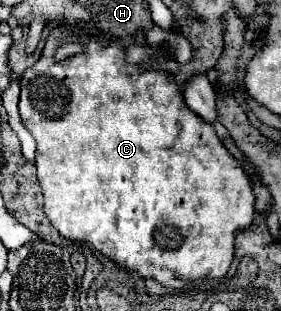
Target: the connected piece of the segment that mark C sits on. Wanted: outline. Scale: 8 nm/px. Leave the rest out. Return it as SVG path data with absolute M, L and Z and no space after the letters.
M57 28L49 34L49 40L43 48L41 58L35 62L35 66L27 68L21 76L21 100L19 110L25 128L31 132L31 136L37 142L35 152L35 166L37 166L37 180L43 192L43 212L49 218L49 222L57 228L57 232L63 238L71 240L85 240L91 242L103 256L113 260L115 264L123 266L131 274L137 274L139 278L147 280L153 278L159 284L175 290L187 288L189 280L197 278L223 278L233 262L233 250L235 250L235 234L239 230L247 230L253 222L255 214L255 194L251 190L251 182L247 174L243 172L243 166L235 156L229 154L229 150L221 144L221 140L215 136L215 130L209 122L199 118L195 112L187 108L183 102L181 88L175 84L173 76L165 70L139 70L137 64L129 64L125 60L125 48L113 40L99 38L91 34L91 40L85 42L85 52L77 54L73 58L67 58L63 62L55 60L55 52L63 42L75 40L69 30Z

